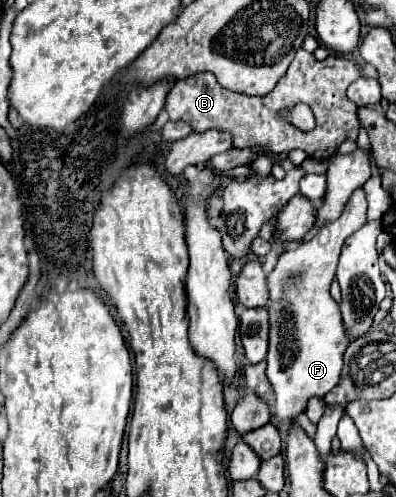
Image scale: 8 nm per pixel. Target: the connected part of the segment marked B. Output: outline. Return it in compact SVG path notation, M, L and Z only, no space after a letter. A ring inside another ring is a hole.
M300 47L286 75L264 97L226 91L214 75L202 73L176 81L172 85L172 93L168 91L166 97L166 111L170 115L170 121L190 123L192 131L196 133L202 133L206 129L228 131L232 135L232 145L238 149L262 147L274 151L276 155L284 155L292 149L302 149L308 153L308 157L330 159L344 141L356 141L358 137L358 107L350 103L350 99L346 99L346 87L360 75L360 69L346 57L330 55L324 61L318 61L312 53ZM298 103L306 103L314 111L316 127L312 131L302 133L282 117L282 111L288 111Z

